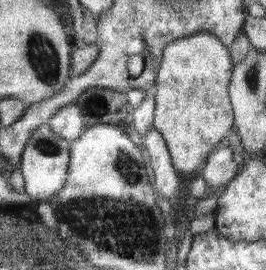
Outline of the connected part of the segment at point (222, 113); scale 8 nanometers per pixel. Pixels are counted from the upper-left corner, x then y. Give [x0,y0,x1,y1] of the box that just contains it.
[154,30,235,182]

